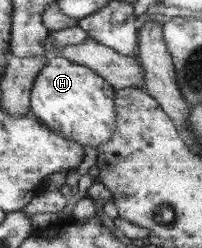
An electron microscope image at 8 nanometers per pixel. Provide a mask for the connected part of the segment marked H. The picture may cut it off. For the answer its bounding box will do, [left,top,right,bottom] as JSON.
[31,57,116,149]

